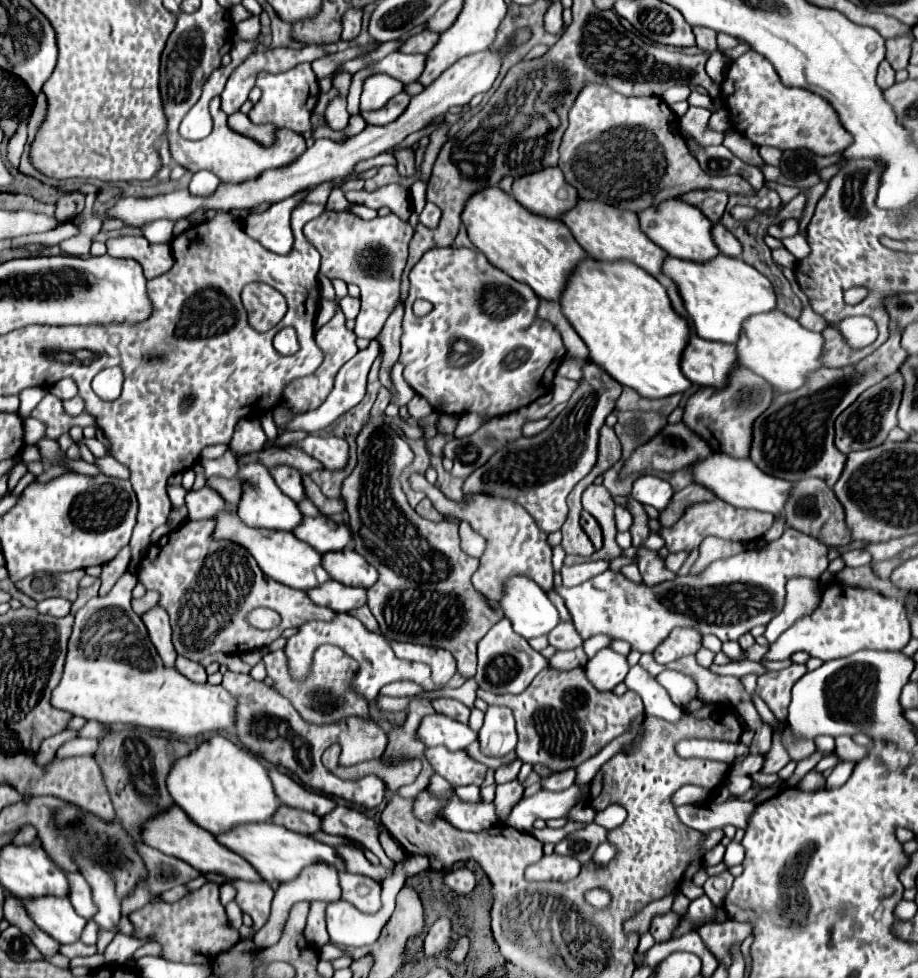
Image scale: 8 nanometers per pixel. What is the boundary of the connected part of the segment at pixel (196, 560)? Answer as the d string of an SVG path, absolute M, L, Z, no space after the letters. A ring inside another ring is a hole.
M187 520L159 542L151 544L139 564L139 582L147 590L161 594L159 604L171 616L177 654L195 662L215 652L243 654L253 648L269 646L287 628L299 628L309 620L333 620L333 610L317 606L305 592L265 576L245 548L233 542L213 540L213 528L213 520ZM259 606L279 612L283 618L281 624L273 630L253 628L245 616Z

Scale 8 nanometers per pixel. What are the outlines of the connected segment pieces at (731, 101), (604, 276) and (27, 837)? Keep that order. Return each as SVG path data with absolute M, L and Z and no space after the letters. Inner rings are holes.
M753 50L731 62L721 92L733 128L755 146L773 146L779 150L807 148L817 156L831 156L843 152L853 142L829 102L809 90L783 86L771 62Z
M585 256L585 260L573 270L573 276L569 276L565 296L561 296L561 312L587 344L591 362L601 366L623 386L635 388L645 398L665 398L685 392L691 386L679 370L681 352L689 340L689 326L679 314L675 314L667 292L657 278L641 272L635 264L601 264L601 260Z
M21 828L21 832L17 832L17 838L13 838L13 844L33 844L35 838L35 828Z

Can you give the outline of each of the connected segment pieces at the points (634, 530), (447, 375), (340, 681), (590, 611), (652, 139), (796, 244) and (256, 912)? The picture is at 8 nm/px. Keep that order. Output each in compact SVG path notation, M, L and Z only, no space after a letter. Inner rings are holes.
M631 500L629 504L631 514L633 514L633 526L631 526L631 536L633 536L633 546L639 546L647 536L649 536L649 528L647 528L647 514L643 510L643 506L635 500Z
M431 248L413 266L409 274L411 290L405 302L401 358L403 376L407 384L423 396L437 412L463 414L477 412L487 416L503 416L529 406L539 396L553 388L553 376L565 358L567 350L559 332L545 320L535 320L539 300L535 292L495 268L485 254L471 248ZM417 298L429 300L433 310L427 316L415 318L413 302Z
M323 644L317 648L309 680L293 680L293 676L289 676L289 664L283 650L267 652L263 656L263 664L267 668L267 676L273 680L273 690L285 696L305 722L339 724L345 718L369 718L369 704L365 704L361 696L353 696L353 692L349 692L349 680L353 680L353 672L357 672L357 662L351 656L345 656L345 652L341 652L337 646Z
M785 528L785 534L771 542L765 550L761 552L741 552L733 558L717 560L711 566L707 566L699 576L677 576L671 582L663 582L657 586L647 586L647 584L635 584L627 580L619 572L603 572L579 586L573 588L557 588L557 592L565 598L565 606L569 608L573 622L577 626L579 636L585 640L595 634L607 634L613 640L625 640L631 644L631 650L637 650L641 654L653 652L665 636L677 626L691 626L697 628L701 634L713 634L719 640L737 640L741 634L749 632L751 628L759 624L769 624L769 620L781 612L785 606L785 584L791 578L811 578L819 580L821 574L827 570L829 560L827 560L827 546L821 544L819 540L793 530Z
M587 84L569 112L569 126L561 138L559 168L565 180L585 200L599 200L609 206L617 206L631 212L641 212L667 198L681 196L691 190L715 188L729 194L753 194L755 190L741 176L709 176L701 170L697 160L685 148L685 140L679 130L679 116L657 96L649 98L627 98L605 84Z
M795 234L795 236L791 236L791 238L785 238L785 240L783 240L783 246L785 246L797 260L801 260L803 256L809 254L809 244L807 244L807 240L805 240L801 234Z
M235 880L231 882L237 888L237 898L235 902L239 908L253 918L253 928L259 930L261 924L267 922L269 910L271 910L271 900L273 900L273 888L269 882L249 882L249 880Z

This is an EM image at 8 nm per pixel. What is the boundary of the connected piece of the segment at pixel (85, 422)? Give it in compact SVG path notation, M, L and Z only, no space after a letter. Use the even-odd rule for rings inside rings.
M47 394L31 412L31 418L37 418L47 424L47 438L59 438L61 434L69 432L73 426L82 425L82 427L95 426L95 418L89 413L84 412L79 416L69 416L61 400L53 394Z

